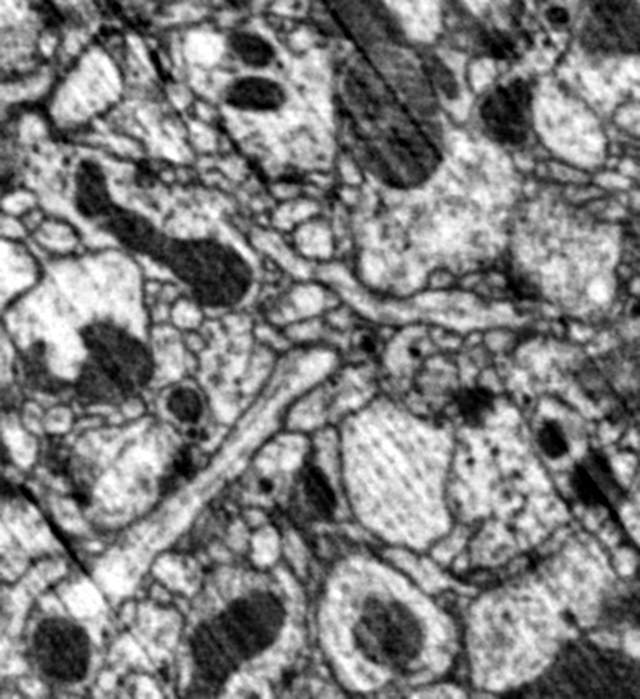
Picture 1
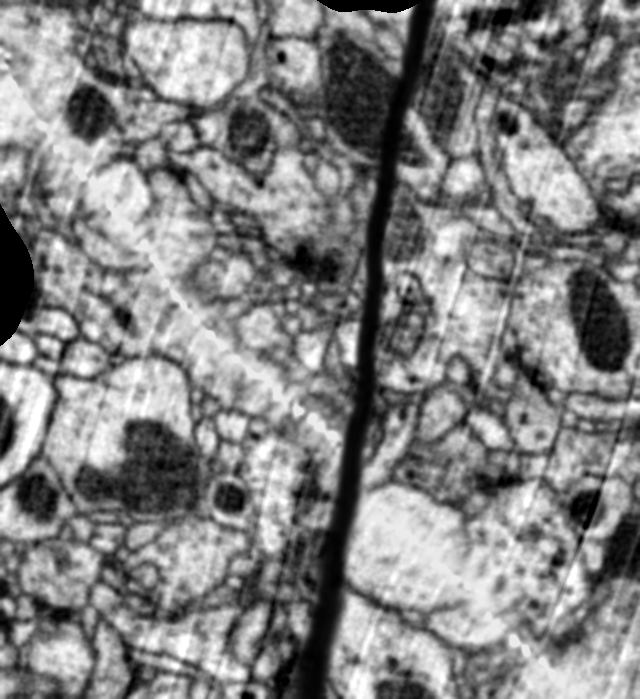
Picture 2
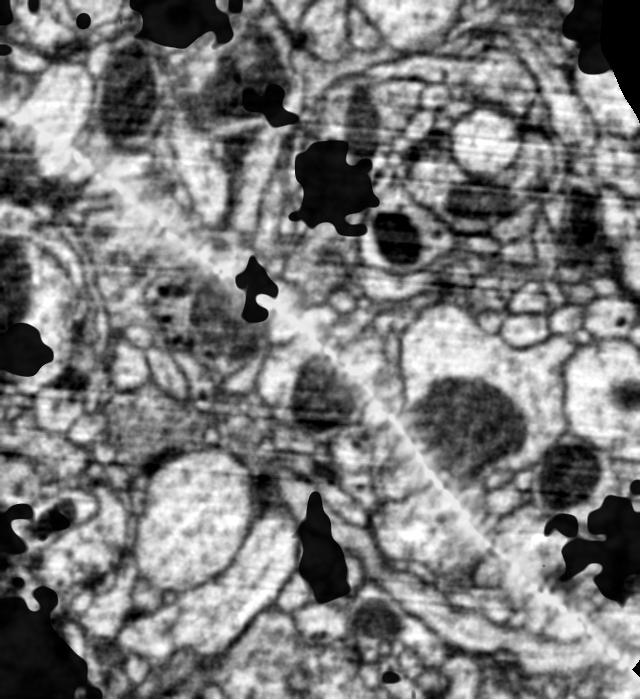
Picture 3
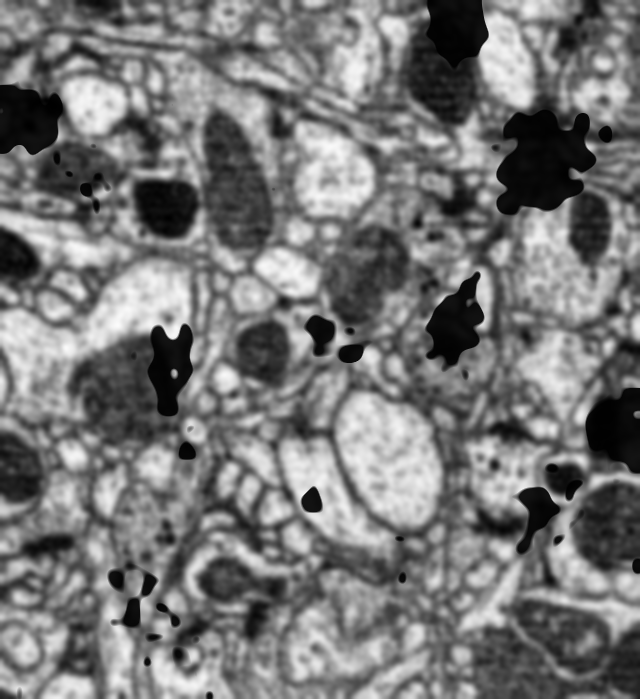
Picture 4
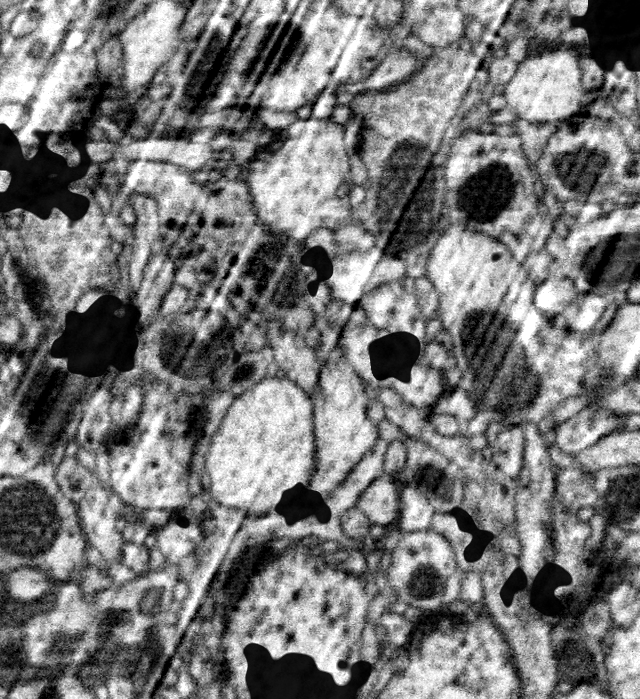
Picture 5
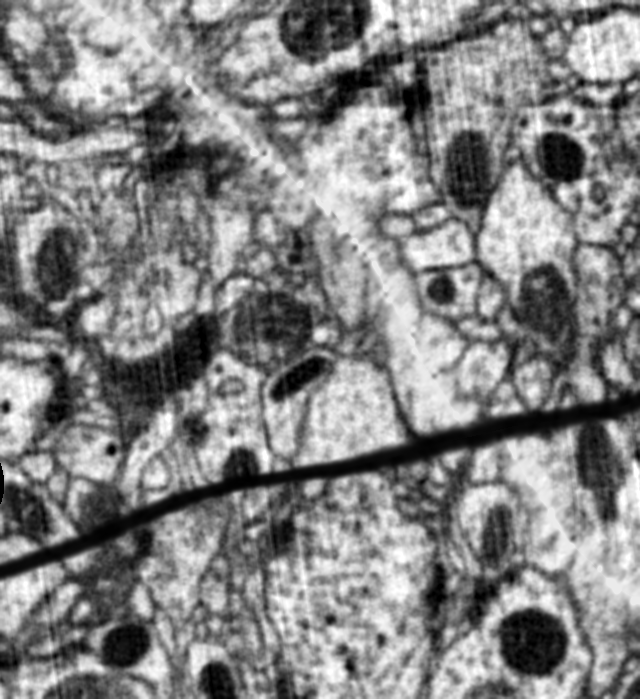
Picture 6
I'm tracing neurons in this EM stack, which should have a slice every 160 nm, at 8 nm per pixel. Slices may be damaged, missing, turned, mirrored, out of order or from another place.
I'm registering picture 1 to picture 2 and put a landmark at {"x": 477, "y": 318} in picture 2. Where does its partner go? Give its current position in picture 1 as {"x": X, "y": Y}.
{"x": 469, "y": 229}

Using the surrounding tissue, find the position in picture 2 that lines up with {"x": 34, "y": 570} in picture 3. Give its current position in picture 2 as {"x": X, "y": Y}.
{"x": 569, "y": 591}

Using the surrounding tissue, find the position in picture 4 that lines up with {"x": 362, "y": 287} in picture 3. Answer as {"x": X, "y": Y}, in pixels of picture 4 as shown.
{"x": 217, "y": 256}

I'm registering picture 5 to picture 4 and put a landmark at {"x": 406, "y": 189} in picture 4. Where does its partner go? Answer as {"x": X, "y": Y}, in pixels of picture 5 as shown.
{"x": 233, "y": 189}

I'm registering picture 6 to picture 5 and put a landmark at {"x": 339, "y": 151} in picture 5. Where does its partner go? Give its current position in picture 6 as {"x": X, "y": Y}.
{"x": 396, "y": 118}

